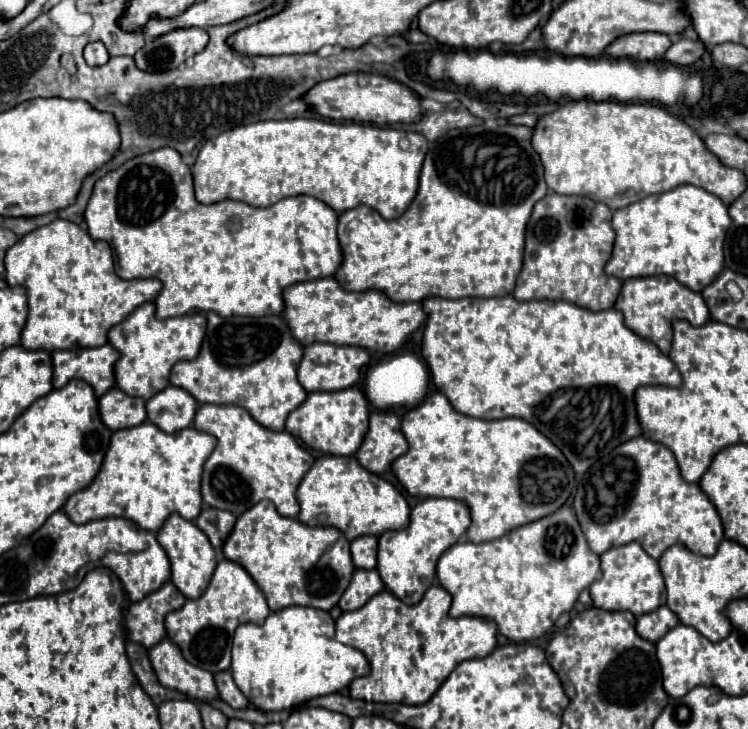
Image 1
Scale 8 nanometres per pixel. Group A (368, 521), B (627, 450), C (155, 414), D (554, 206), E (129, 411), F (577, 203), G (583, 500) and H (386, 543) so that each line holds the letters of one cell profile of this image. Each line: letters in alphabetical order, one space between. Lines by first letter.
A
B G
C
D F
E
H

